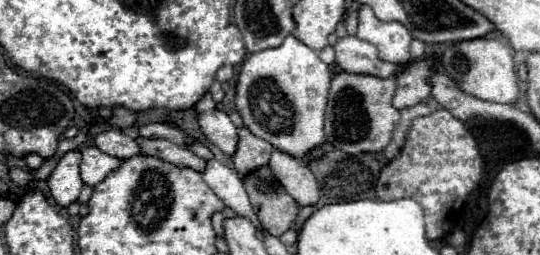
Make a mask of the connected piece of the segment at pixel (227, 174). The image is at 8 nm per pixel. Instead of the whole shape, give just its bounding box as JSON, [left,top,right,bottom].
[202,161,262,229]

